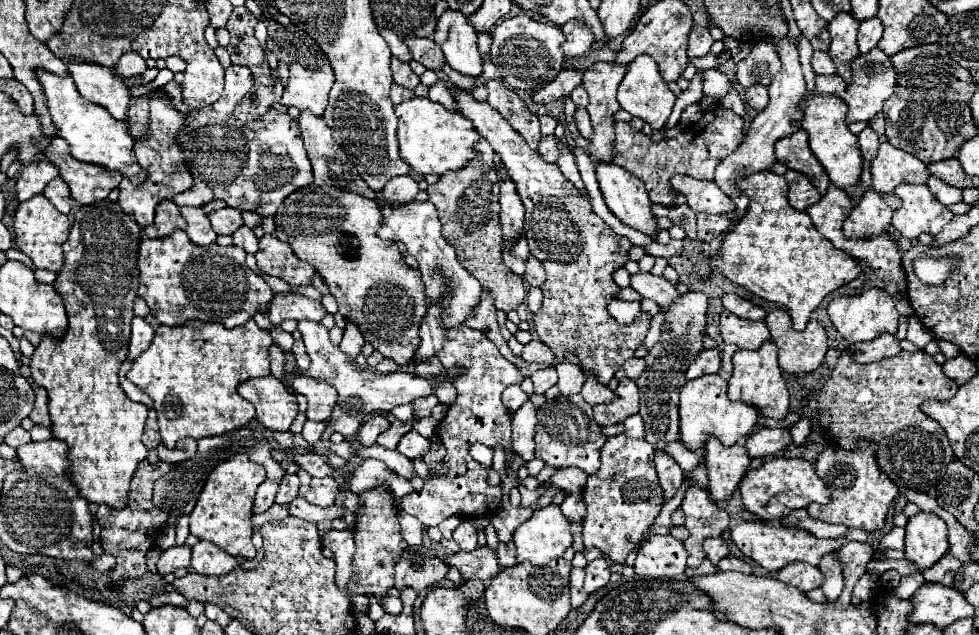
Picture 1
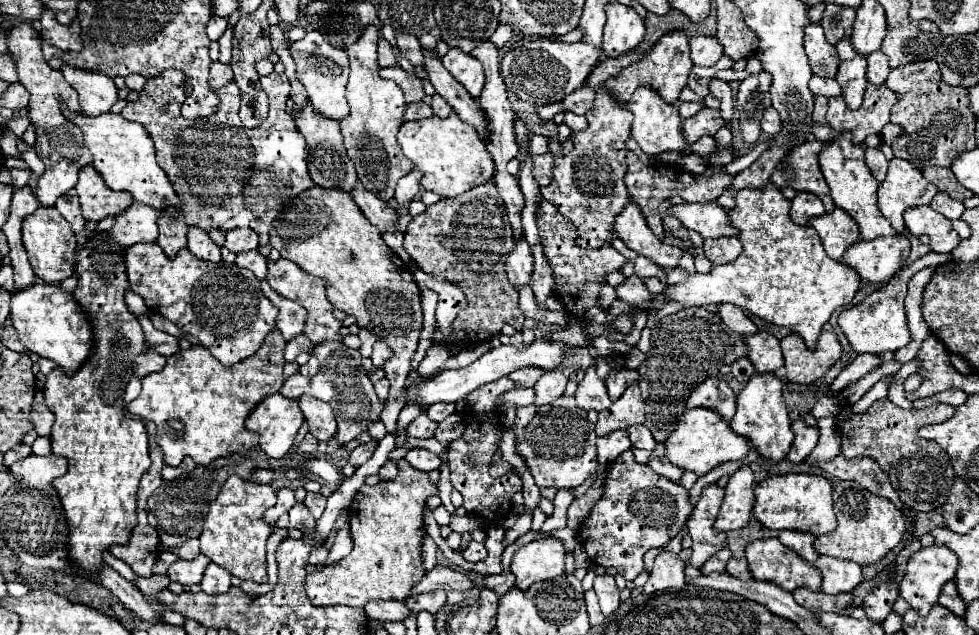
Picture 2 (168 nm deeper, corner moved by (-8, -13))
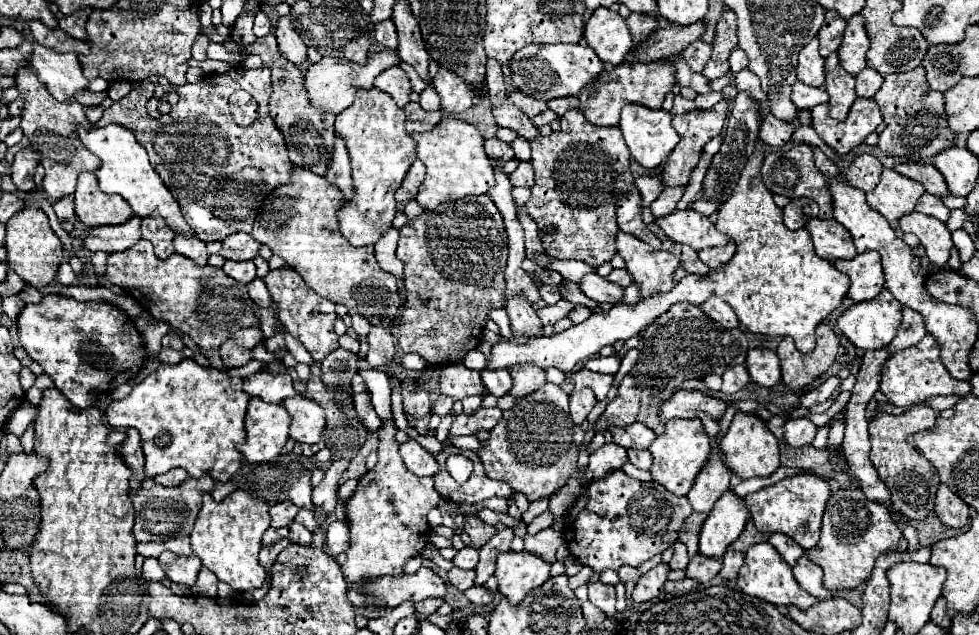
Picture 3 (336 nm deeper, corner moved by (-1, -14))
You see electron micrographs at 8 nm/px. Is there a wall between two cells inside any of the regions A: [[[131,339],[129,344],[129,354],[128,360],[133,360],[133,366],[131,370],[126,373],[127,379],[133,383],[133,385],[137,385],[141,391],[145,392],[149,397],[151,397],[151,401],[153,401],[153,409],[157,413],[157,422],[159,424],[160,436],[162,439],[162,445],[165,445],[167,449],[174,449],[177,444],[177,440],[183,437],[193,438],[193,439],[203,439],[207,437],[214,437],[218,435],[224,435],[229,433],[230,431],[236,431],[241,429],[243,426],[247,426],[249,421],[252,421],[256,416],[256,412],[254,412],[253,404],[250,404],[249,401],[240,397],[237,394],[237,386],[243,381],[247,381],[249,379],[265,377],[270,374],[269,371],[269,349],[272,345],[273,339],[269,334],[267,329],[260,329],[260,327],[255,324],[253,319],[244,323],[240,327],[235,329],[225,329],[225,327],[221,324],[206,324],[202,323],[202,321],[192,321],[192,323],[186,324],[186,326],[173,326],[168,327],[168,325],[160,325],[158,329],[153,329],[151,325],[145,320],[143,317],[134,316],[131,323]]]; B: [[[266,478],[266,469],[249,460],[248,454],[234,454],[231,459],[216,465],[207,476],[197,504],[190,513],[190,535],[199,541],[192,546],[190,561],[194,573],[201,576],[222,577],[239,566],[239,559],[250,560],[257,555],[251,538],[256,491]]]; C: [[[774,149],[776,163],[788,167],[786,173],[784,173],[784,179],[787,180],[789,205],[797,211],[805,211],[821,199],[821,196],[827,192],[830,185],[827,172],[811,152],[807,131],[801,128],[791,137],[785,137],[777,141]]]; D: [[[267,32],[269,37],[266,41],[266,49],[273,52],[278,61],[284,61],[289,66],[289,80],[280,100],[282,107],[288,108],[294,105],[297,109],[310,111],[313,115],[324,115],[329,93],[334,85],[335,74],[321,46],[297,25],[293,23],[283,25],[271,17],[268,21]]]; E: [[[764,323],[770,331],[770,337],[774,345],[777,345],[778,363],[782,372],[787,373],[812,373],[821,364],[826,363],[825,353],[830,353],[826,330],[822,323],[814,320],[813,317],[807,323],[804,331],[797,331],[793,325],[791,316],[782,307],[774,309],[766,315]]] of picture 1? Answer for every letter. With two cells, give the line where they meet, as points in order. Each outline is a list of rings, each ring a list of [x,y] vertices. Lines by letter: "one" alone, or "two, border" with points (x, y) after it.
A: two, border (155, 330), (149, 346), (133, 360)
B: two, border (199, 540), (209, 540), (238, 559)
C: two, border (788, 169), (791, 168), (800, 172), (821, 195)
D: one
E: one

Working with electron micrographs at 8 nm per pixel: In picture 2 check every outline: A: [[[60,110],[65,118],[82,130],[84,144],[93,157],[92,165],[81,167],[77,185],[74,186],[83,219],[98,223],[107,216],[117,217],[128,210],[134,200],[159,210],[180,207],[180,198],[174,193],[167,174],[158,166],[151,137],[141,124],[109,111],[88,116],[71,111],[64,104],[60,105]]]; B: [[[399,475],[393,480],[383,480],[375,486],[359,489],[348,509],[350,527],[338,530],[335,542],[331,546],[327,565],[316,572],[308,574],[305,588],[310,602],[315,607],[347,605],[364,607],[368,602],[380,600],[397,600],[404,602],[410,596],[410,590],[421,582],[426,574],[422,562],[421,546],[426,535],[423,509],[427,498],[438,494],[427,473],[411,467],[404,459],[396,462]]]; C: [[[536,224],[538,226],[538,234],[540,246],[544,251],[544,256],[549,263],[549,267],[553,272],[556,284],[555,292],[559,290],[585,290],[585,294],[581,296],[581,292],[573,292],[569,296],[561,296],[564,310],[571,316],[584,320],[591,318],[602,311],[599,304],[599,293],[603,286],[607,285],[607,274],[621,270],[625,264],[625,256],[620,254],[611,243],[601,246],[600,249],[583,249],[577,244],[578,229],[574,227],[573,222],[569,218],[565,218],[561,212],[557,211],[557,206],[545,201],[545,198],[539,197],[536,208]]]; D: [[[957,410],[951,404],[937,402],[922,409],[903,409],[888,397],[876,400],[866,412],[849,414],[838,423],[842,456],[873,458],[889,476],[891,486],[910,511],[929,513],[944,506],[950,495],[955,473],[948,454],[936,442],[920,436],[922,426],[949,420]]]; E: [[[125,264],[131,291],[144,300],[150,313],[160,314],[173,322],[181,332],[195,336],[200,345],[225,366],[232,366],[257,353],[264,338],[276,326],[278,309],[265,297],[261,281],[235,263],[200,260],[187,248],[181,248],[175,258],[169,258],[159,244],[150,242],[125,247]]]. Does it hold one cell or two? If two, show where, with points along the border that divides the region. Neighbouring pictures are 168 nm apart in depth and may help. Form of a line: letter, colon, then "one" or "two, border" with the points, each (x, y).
A: two, border (92, 165), (110, 189), (117, 191), (125, 190), (134, 199)
B: two, border (350, 527), (352, 541), (350, 552), (328, 566)
C: one
D: one
E: one

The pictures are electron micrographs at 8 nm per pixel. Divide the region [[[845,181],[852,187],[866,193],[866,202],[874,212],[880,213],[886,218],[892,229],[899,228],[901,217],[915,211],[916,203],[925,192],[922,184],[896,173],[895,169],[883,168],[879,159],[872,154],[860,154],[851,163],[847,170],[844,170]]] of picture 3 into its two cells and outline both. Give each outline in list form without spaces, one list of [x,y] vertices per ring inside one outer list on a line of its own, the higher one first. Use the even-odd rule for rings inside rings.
[[[860,154],[851,163],[847,170],[844,170],[845,181],[852,187],[864,191],[864,193],[871,193],[873,189],[878,185],[881,173],[883,170],[882,163],[879,159],[876,159],[872,154]]]
[[[883,168],[878,185],[866,195],[866,202],[874,212],[880,213],[882,217],[886,218],[887,223],[895,230],[899,228],[901,217],[915,211],[916,203],[924,192],[925,189],[922,184],[914,181],[914,179],[896,173],[895,169]]]

